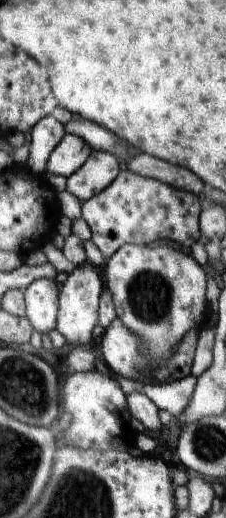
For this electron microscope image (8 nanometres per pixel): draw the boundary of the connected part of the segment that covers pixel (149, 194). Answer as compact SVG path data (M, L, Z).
M122 166L107 189L82 203L82 217L91 229L91 241L106 262L125 244L149 245L161 239L171 239L183 247L191 247L202 236L199 196L171 187L159 179L136 175Z

